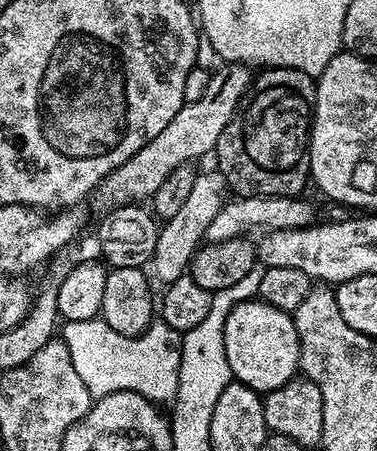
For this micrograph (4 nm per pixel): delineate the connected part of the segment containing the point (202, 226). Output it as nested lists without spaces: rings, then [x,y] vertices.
[[[198,173],[195,184],[192,185],[191,192],[187,195],[187,200],[183,200],[183,208],[179,208],[175,216],[164,219],[163,225],[157,231],[151,268],[154,274],[152,277],[154,279],[157,277],[161,284],[168,284],[186,277],[189,262],[201,248],[211,220],[215,220],[215,216],[227,201],[224,177],[220,173],[212,173]]]

